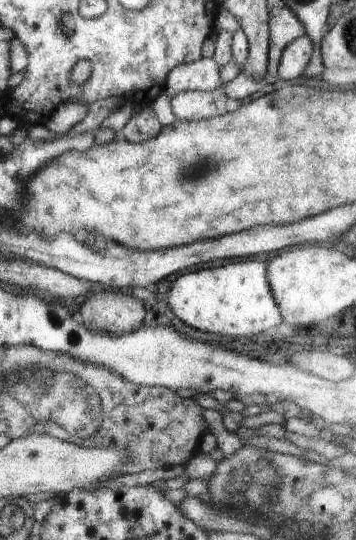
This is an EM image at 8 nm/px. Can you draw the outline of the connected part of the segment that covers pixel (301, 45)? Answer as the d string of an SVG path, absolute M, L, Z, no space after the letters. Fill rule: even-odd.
M305 35L293 39L281 53L276 74L277 78L291 81L301 76L311 57L311 41Z

